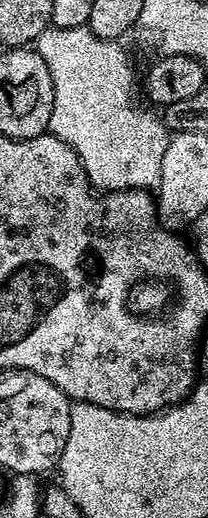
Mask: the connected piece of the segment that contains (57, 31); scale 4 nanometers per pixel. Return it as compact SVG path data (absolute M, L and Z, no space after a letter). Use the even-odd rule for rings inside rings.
M89 27L46 28L39 34L35 51L47 62L53 83L53 109L49 132L66 140L81 159L94 189L105 192L156 189L163 170L163 154L169 145L170 129L141 108L133 108L133 68L120 43L99 38Z

